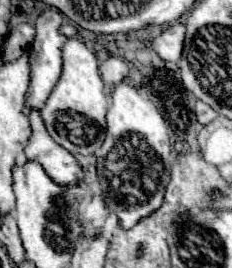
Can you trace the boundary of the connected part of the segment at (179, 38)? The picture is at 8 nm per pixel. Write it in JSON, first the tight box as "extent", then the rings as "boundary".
{"extent":[148,22,186,62],"boundary":[[[176,22],[176,24],[168,26],[166,30],[162,30],[162,34],[158,34],[156,38],[152,38],[148,44],[154,48],[154,52],[156,52],[162,60],[178,62],[178,56],[182,54],[184,32],[186,32],[186,26],[180,24],[180,22]]]}

